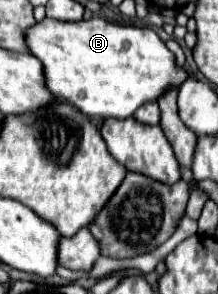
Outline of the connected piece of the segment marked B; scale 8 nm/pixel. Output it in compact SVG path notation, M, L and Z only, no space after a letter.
M46 17L44 21L28 29L26 43L30 47L30 53L38 57L44 65L48 89L56 97L62 97L68 103L76 105L88 117L128 119L136 113L136 109L140 109L140 105L144 105L144 101L158 101L162 93L172 87L180 87L182 81L188 79L188 71L176 65L174 53L170 53L164 41L148 27L116 25L102 17L92 17L88 21L82 19L76 23L54 21Z

